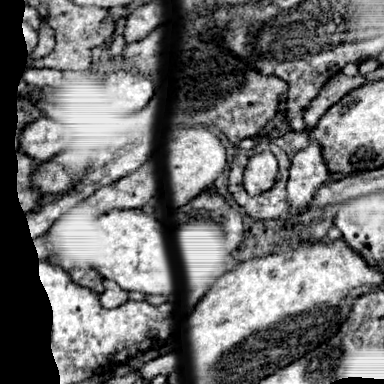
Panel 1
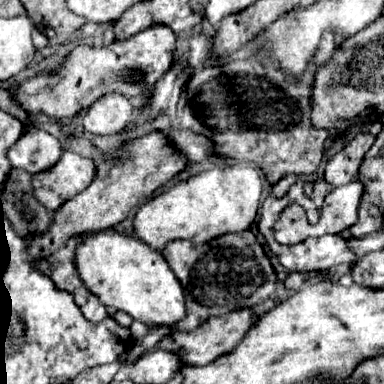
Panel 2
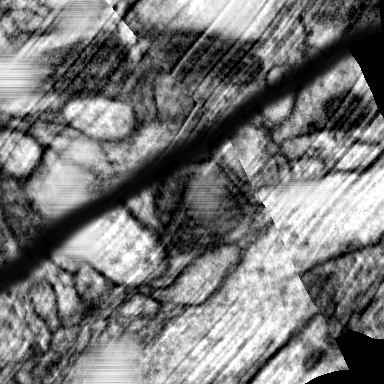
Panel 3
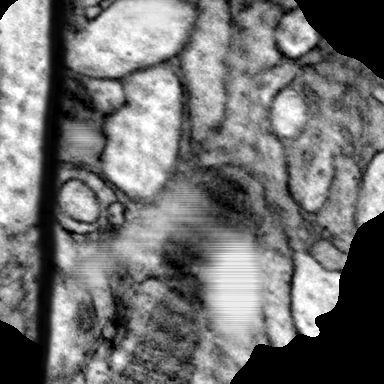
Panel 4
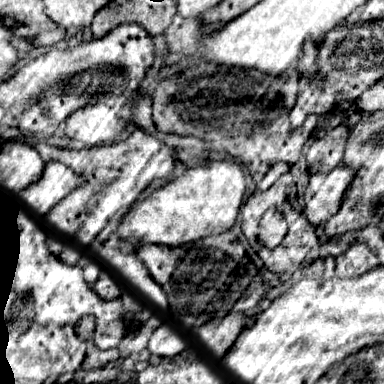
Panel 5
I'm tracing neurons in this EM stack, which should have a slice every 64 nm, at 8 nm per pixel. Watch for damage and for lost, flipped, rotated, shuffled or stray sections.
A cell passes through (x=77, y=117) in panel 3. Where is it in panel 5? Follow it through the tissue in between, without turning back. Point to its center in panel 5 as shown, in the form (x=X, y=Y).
(x=96, y=125)

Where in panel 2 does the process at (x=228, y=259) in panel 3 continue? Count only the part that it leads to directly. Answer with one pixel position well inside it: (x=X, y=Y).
(x=218, y=336)

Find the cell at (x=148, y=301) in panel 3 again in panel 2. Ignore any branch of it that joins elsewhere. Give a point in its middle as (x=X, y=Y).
(x=157, y=368)

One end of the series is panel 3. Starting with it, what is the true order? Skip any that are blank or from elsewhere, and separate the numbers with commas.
3, 5, 2, 4, 1

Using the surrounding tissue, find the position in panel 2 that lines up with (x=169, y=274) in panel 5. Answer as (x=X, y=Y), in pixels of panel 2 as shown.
(x=188, y=265)

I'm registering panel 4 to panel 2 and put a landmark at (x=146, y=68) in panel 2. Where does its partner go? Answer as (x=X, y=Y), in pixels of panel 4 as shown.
(x=303, y=172)

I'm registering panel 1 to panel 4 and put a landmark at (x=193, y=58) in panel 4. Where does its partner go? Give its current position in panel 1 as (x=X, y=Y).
(x=136, y=200)

